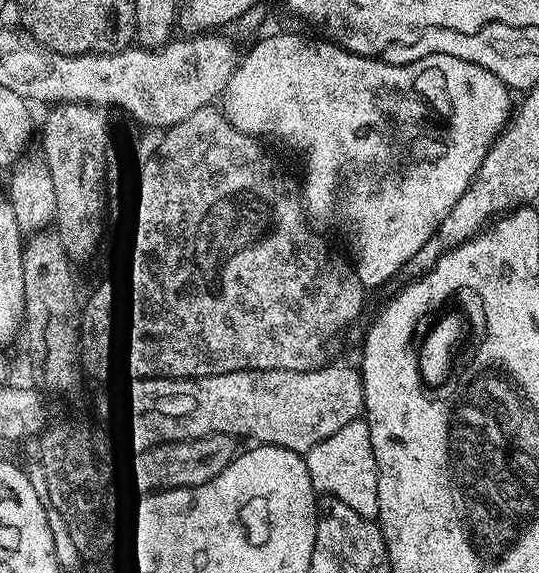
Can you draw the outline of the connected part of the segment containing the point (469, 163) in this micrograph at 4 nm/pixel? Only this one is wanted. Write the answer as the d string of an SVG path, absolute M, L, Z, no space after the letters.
M272 34L269 38L254 43L252 51L249 54L247 51L241 57L239 68L228 81L226 112L239 130L245 130L248 134L257 135L264 140L277 138L304 157L304 170L308 175L305 176L304 182L302 178L302 196L306 201L307 211L317 223L320 221L328 226L340 225L341 232L348 237L348 246L352 249L350 258L356 267L360 283L366 288L372 288L390 281L400 269L403 271L414 256L414 252L418 252L418 248L422 248L422 244L430 240L430 236L440 227L440 221L450 216L454 204L462 200L462 192L470 188L478 168L482 168L482 160L486 160L486 152L490 152L497 136L503 132L514 113L514 98L512 102L514 94L508 85L498 80L498 76L494 76L494 72L470 60L458 60L458 56L431 54L405 66L396 66L391 60L381 60L379 57L367 54L351 54L349 50L343 50L335 42L329 42L320 36L315 37Z

